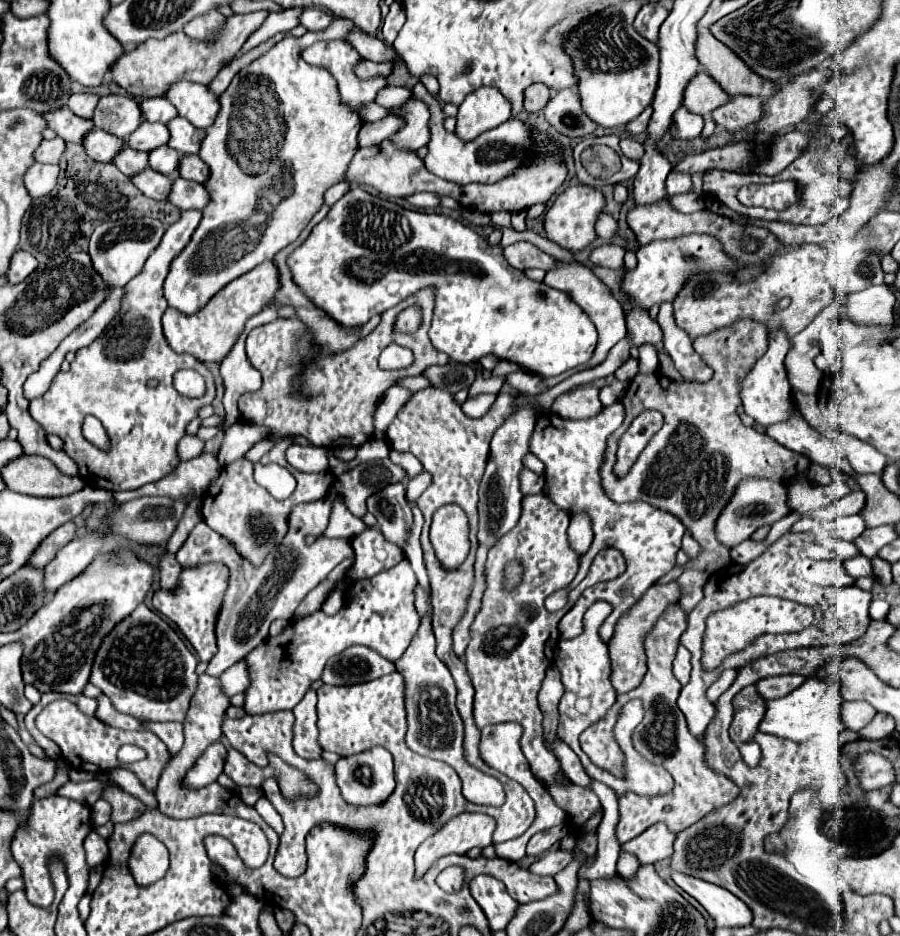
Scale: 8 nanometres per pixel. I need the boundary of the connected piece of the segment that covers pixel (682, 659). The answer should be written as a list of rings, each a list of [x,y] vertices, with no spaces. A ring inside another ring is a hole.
[[[680,645],[676,651],[673,669],[676,679],[678,679],[682,685],[686,685],[690,680],[690,651],[682,645]]]

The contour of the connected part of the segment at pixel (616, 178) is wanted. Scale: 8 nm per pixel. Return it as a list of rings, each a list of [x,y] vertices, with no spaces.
[[[620,153],[620,159],[622,159],[622,169],[616,175],[612,175],[610,179],[606,179],[604,183],[622,183],[626,179],[632,179],[638,173],[638,163],[636,161],[626,159],[622,153]]]

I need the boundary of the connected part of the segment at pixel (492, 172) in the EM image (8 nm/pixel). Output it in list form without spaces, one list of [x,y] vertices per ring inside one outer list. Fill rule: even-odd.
[[[418,81],[412,89],[414,97],[424,101],[430,109],[430,143],[428,143],[428,155],[424,157],[426,169],[432,171],[434,175],[448,179],[458,185],[466,183],[496,183],[498,179],[504,179],[506,175],[512,173],[520,163],[524,163],[524,155],[528,155],[528,147],[532,147],[530,141],[530,125],[518,121],[518,119],[508,119],[506,123],[498,125],[496,129],[490,129],[482,133],[478,139],[466,143],[458,139],[454,133],[448,133],[444,129],[444,113],[438,105],[438,101],[426,91],[426,87]]]

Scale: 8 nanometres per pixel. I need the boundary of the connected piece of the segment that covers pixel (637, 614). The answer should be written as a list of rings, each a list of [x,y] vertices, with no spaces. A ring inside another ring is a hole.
[[[678,581],[650,587],[646,591],[646,595],[640,599],[640,603],[636,603],[636,607],[632,609],[628,619],[624,619],[624,623],[620,623],[620,627],[616,627],[616,639],[612,639],[612,643],[610,643],[610,659],[612,659],[612,685],[616,687],[618,693],[632,691],[644,679],[644,675],[646,675],[644,639],[652,631],[652,625],[656,625],[656,619],[668,607],[668,603],[678,603],[680,595],[682,595],[682,587],[678,585]]]

